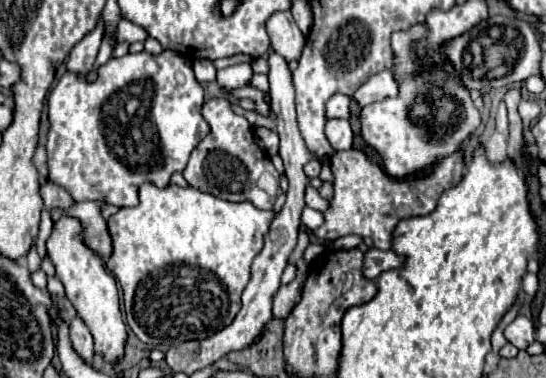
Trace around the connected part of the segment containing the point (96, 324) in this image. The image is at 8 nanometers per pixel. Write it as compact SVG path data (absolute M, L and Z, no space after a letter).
M61 218L53 224L53 232L47 240L47 256L55 264L57 278L65 286L69 302L77 308L79 318L87 324L95 340L95 352L103 354L107 362L117 362L123 356L123 346L127 340L125 324L119 312L119 292L117 282L111 272L107 272L101 256L85 246L85 228L77 218Z

